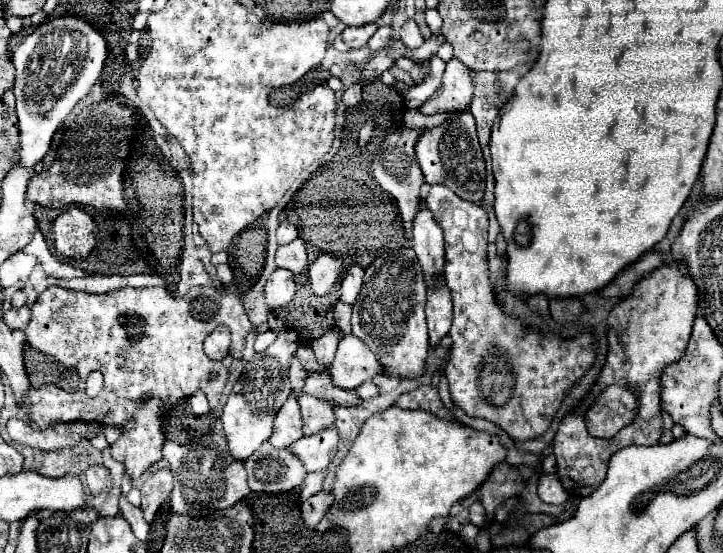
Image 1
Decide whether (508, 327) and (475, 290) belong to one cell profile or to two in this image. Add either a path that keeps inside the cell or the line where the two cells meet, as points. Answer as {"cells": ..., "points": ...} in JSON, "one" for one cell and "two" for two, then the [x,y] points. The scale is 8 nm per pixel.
{"cells":"one","points":[[484,307]]}

